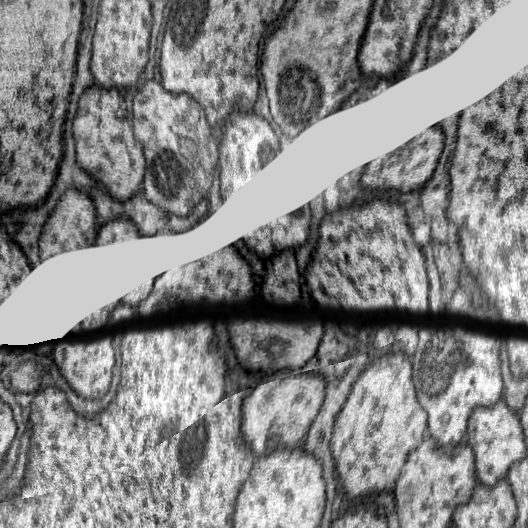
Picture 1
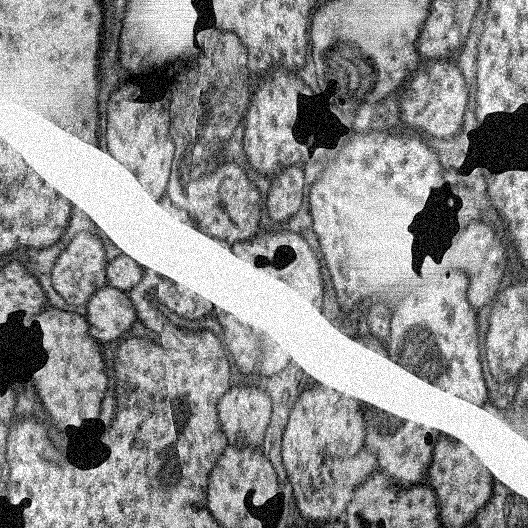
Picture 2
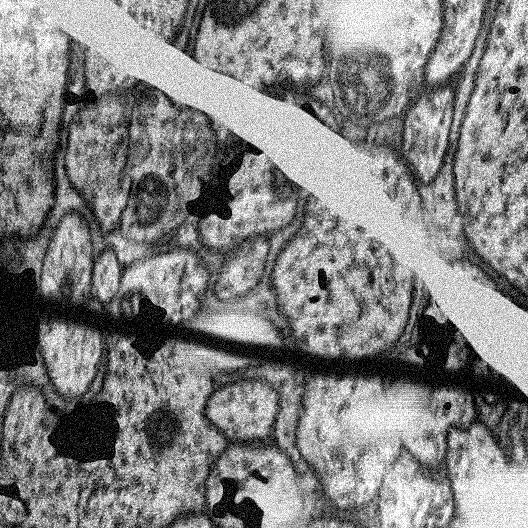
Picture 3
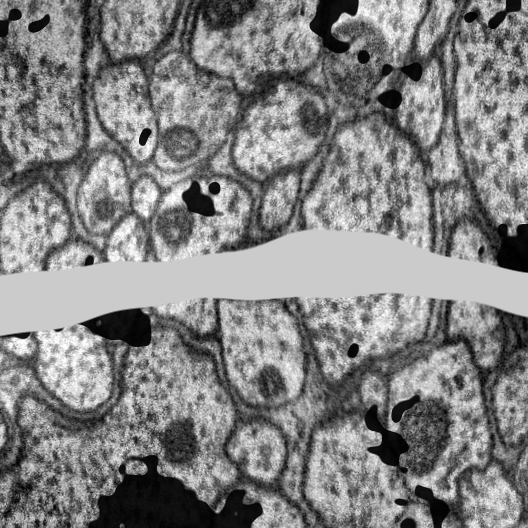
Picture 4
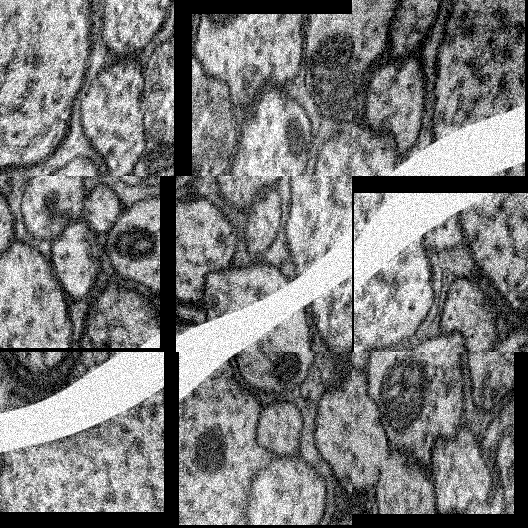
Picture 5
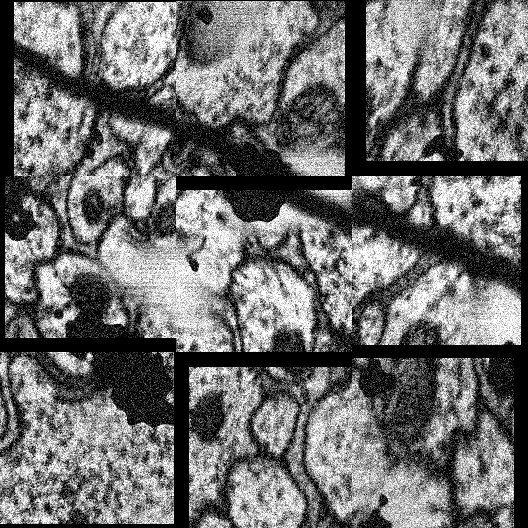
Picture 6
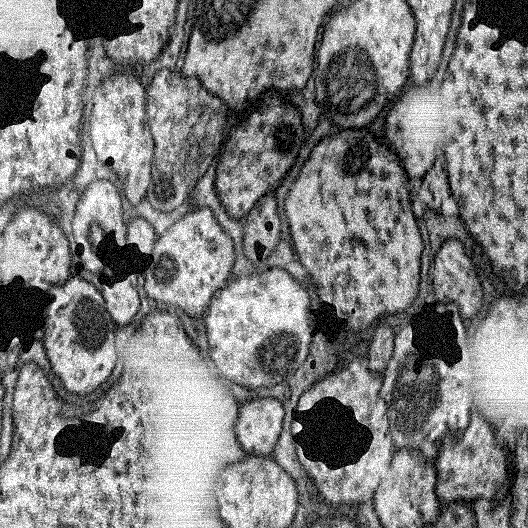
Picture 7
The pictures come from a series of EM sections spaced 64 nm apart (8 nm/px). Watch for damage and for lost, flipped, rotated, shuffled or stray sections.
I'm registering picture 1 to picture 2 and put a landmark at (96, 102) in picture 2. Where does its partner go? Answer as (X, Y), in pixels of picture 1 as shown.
(68, 94)

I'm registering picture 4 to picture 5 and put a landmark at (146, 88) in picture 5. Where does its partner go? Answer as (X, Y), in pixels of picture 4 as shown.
(152, 88)

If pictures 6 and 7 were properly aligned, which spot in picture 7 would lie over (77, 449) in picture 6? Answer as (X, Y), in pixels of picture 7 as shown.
(66, 467)

